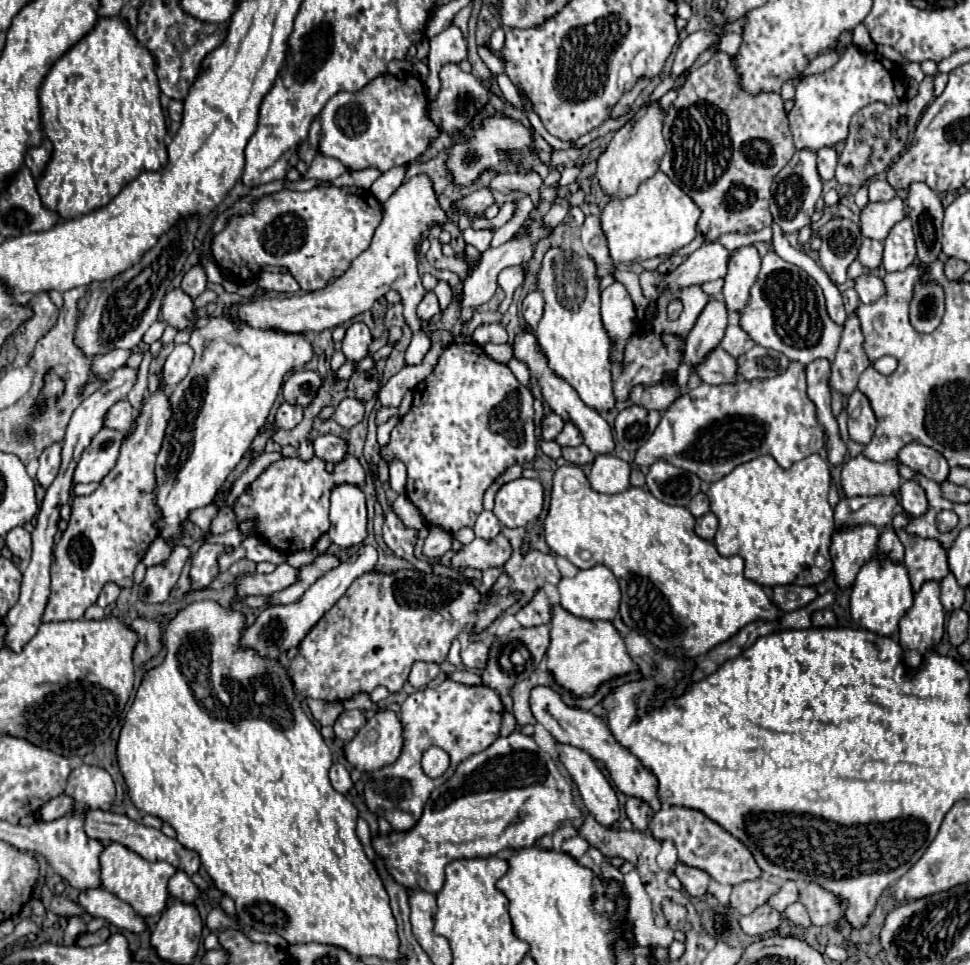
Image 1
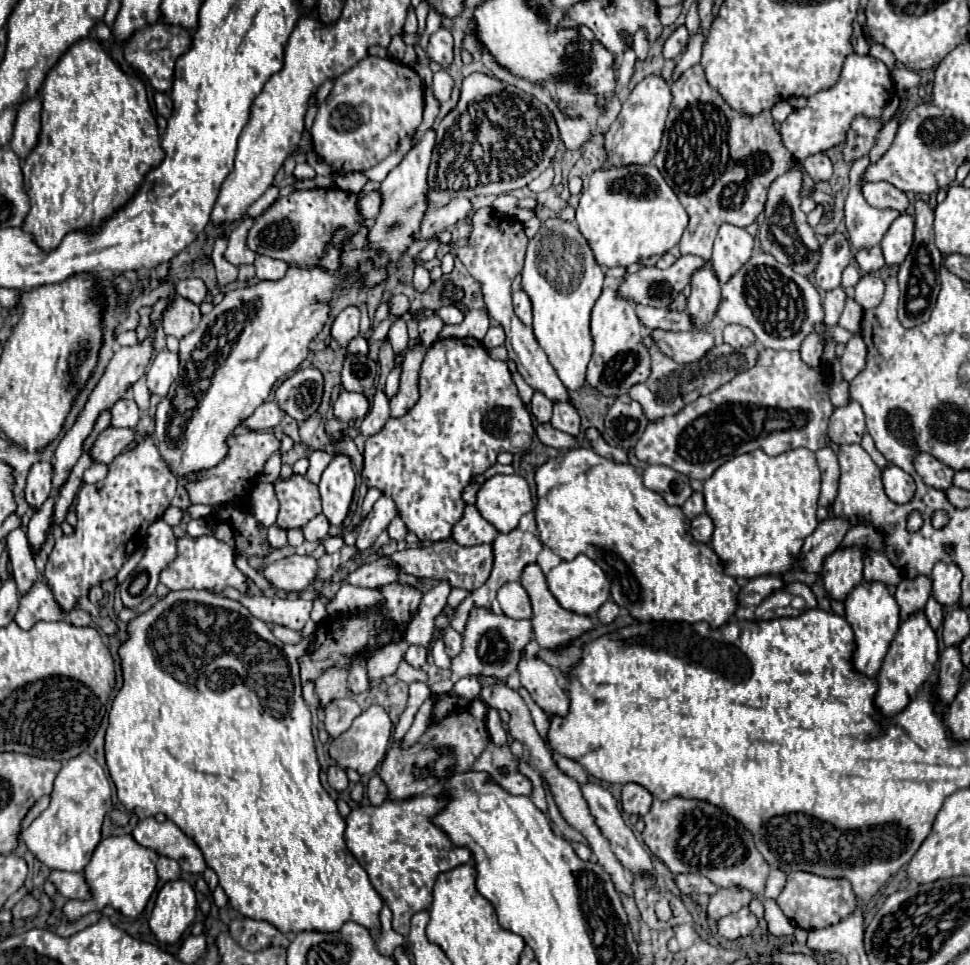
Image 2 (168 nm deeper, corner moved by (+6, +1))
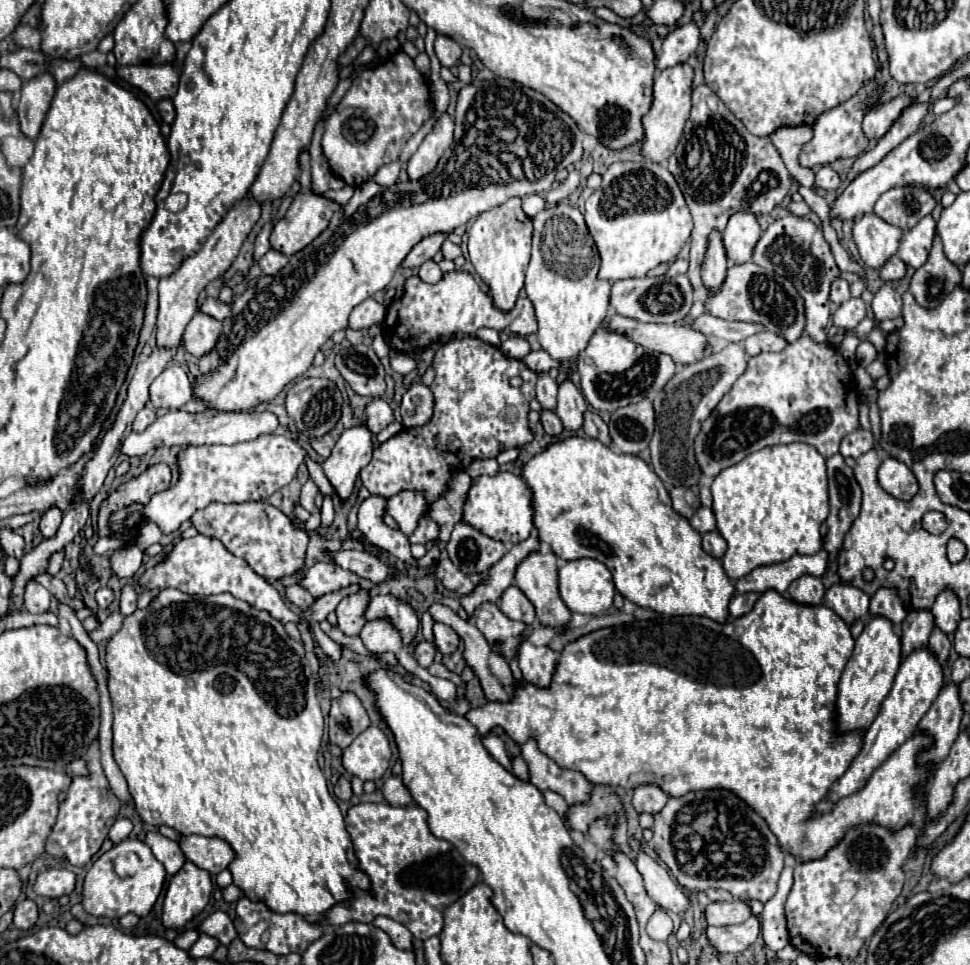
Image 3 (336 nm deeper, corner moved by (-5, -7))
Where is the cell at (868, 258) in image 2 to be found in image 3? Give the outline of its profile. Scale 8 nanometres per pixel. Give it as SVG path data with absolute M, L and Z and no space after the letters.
M893 255L893 257L885 263L885 267L881 267L881 271L879 271L879 275L881 275L883 281L903 279L905 273L907 273L907 265L905 265L897 255Z

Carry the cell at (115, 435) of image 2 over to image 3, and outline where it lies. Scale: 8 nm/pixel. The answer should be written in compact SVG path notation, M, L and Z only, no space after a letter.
M179 409L179 411L167 413L165 417L159 417L143 433L129 433L121 451L125 455L133 457L133 455L145 455L157 447L173 447L173 445L211 445L211 443L235 445L235 443L243 443L243 441L253 441L265 433L273 433L277 429L277 425L279 425L279 421L273 413L259 413L259 411L227 413L227 411L215 411L215 409L187 413L187 411Z

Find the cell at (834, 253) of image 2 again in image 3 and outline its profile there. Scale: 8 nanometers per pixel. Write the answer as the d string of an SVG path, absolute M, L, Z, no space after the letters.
M843 277L835 279L835 281L833 281L833 287L831 287L831 301L833 301L835 305L841 305L841 303L845 303L849 297L851 297L851 295L849 295L849 283L847 283Z

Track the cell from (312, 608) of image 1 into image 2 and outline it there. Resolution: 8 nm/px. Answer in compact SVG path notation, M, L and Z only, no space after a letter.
M382 495L372 511L368 513L368 517L364 519L362 527L360 527L360 533L358 533L358 541L356 541L356 549L358 553L364 553L366 549L370 549L376 541L376 537L388 527L388 523L398 515L396 507L394 507L394 501L386 495Z

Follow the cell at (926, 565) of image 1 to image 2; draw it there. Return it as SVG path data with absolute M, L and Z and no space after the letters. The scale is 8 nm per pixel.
M918 575L918 577L902 577L902 581L896 585L894 597L898 599L902 619L910 615L910 611L918 611L918 607L924 607L928 597L932 595L932 579L928 575Z

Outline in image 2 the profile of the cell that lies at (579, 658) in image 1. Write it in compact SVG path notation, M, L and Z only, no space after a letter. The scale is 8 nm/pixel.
M530 565L526 567L526 571L522 573L522 585L526 587L530 601L532 601L532 609L534 609L534 617L532 617L532 627L534 627L534 635L536 641L542 649L552 649L552 651L562 651L566 649L568 641L578 639L580 635L584 635L586 631L594 629L594 621L586 615L574 615L572 611L566 611L564 607L558 607L558 601L554 599L554 595L550 595L550 589L546 585L546 577L542 575L538 565Z

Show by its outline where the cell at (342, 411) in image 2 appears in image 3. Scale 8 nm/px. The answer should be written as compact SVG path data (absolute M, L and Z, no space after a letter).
M373 399L373 401L367 405L365 411L367 411L369 429L373 431L373 435L377 435L377 433L383 431L389 423L395 421L393 409L391 409L383 399Z

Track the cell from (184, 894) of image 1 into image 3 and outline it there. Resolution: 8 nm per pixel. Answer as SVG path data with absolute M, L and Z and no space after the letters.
M149 831L147 837L145 837L145 843L151 847L153 855L165 865L169 875L175 875L183 867L185 855L183 855L183 851L181 851L177 841L171 841L171 839L163 837L157 831Z

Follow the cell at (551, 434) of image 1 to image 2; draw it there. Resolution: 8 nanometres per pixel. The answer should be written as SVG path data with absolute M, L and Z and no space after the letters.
M534 393L532 403L530 403L530 411L536 417L536 423L550 423L550 415L552 415L552 403L550 399L546 399L542 393Z

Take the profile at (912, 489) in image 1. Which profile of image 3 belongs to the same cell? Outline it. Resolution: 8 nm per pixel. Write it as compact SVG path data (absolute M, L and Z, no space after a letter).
M887 457L881 461L877 469L877 481L879 485L897 499L911 499L917 493L917 479L909 471L909 467L893 457Z

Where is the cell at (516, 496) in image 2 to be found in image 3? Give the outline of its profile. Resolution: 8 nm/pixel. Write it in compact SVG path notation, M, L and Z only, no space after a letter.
M499 471L495 477L475 477L463 505L463 521L483 535L503 543L525 541L533 529L531 491L529 487L525 487L525 481L521 477L509 471Z

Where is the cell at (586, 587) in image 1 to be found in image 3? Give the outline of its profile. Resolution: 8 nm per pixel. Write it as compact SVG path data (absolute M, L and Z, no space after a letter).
M585 557L585 559L567 561L567 563L559 569L559 593L561 593L561 599L565 601L565 605L569 607L571 613L601 615L601 613L609 611L611 605L613 605L615 585L613 585L611 571L609 571L603 563Z

